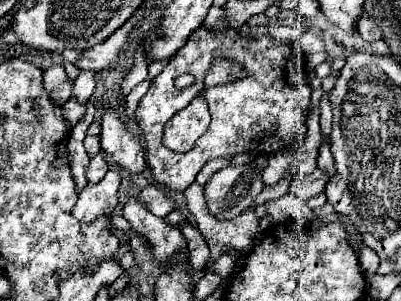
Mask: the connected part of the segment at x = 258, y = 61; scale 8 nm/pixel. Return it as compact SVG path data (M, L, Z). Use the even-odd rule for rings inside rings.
M199 27L187 43L169 59L167 67L153 79L149 91L143 95L137 107L137 121L145 141L145 155L151 175L157 183L169 191L185 191L211 159L231 159L239 153L259 151L259 155L277 155L289 149L295 139L307 131L307 113L311 105L311 85L305 79L305 57L293 43L277 41L271 37L245 37L237 31L223 31L211 35L209 29ZM295 53L295 61L293 61ZM213 59L237 59L247 69L247 77L233 81L231 85L205 87L203 77L207 75ZM179 75L193 75L195 83L177 89L173 83ZM203 93L209 105L211 125L199 137L195 147L187 153L169 151L163 143L163 127L175 113L185 108Z

